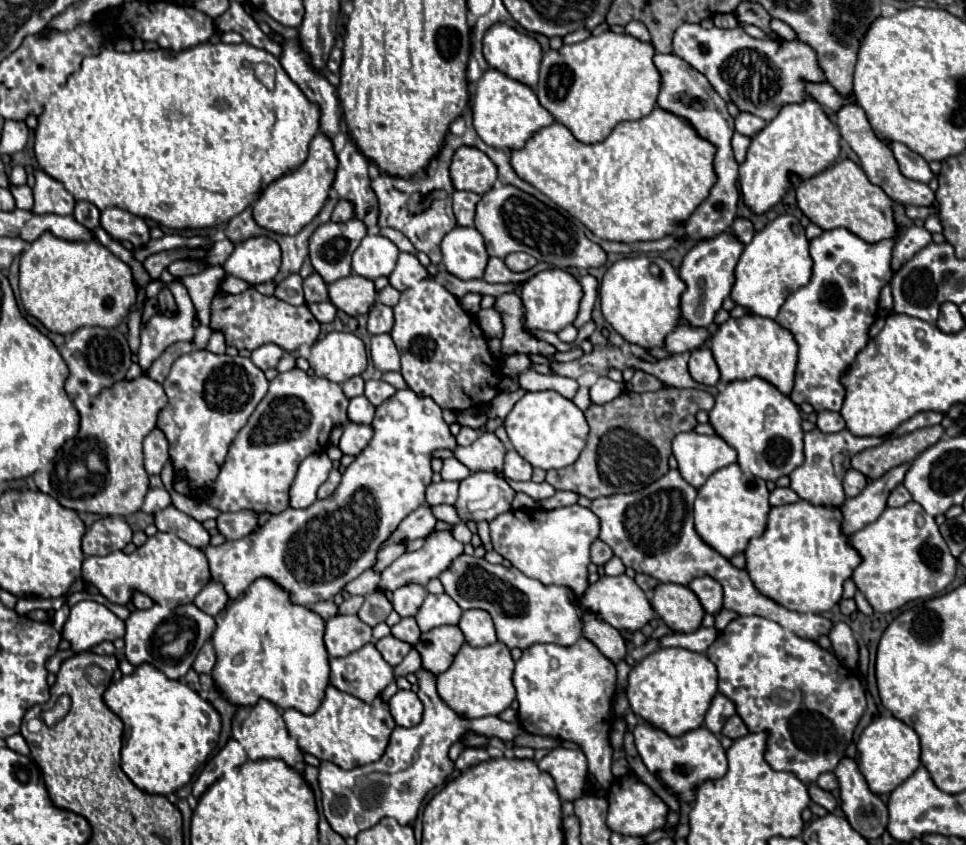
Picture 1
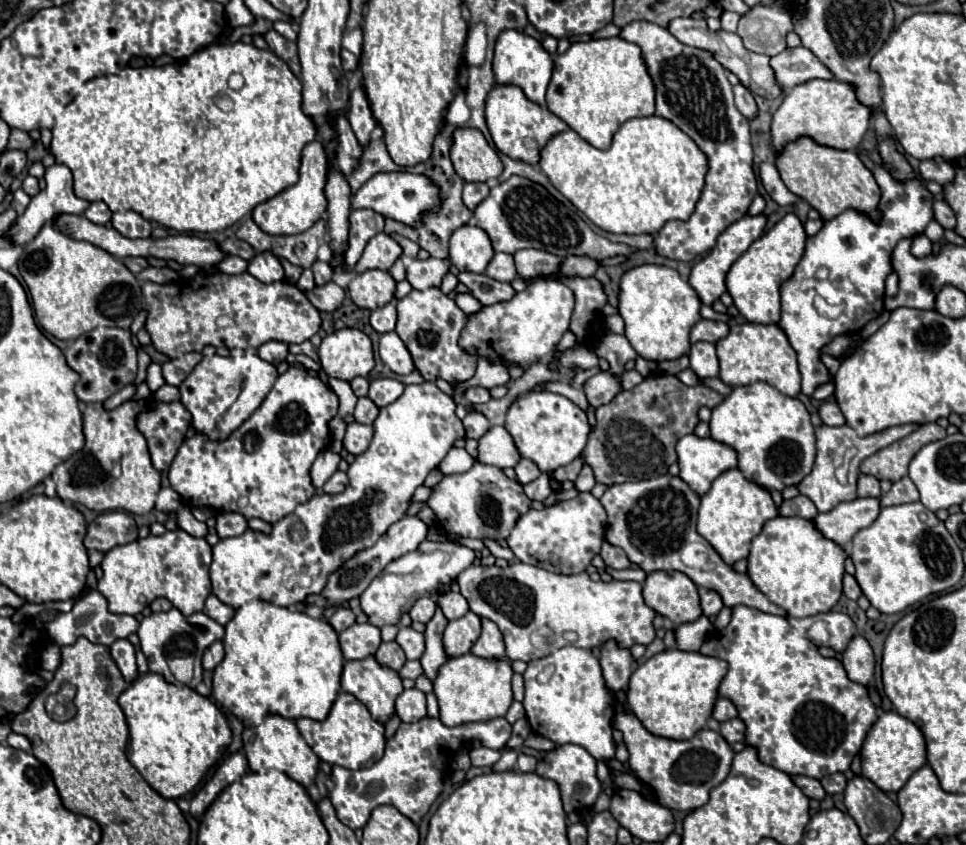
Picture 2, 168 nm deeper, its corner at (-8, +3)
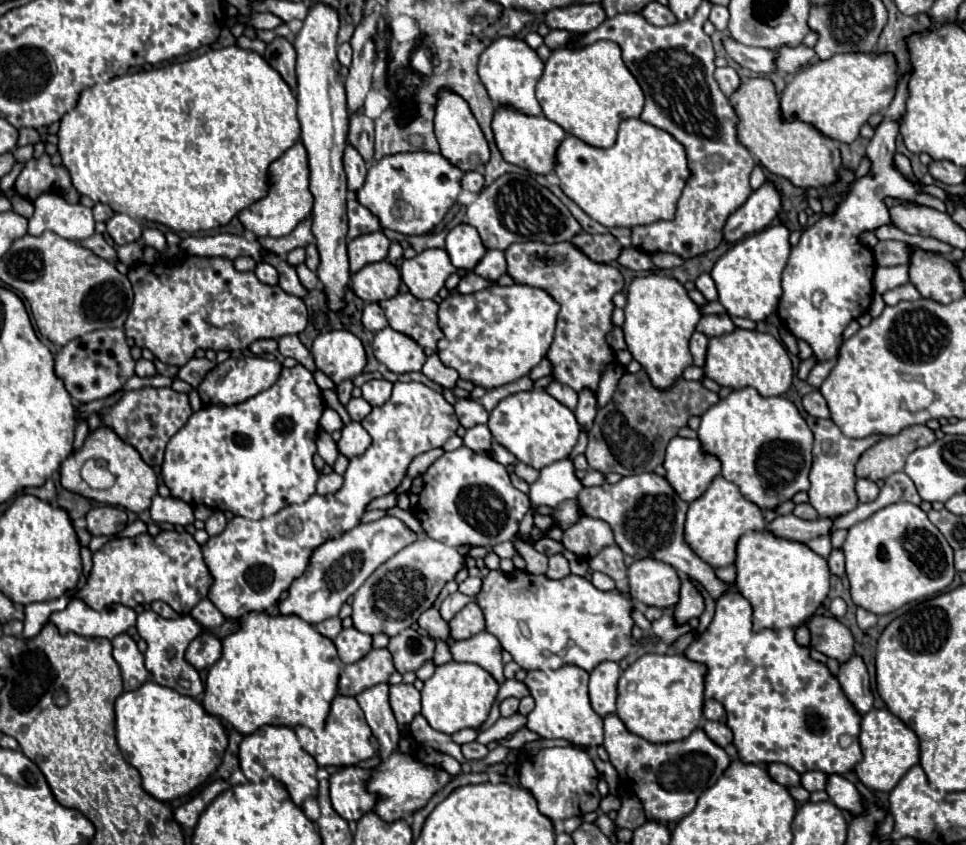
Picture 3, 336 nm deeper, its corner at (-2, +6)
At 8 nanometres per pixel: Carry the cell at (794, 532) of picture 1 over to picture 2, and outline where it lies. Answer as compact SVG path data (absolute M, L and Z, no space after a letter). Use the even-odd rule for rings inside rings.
M775 517L763 525L763 531L751 541L751 551L747 557L747 575L753 585L775 605L785 609L789 617L811 617L817 613L829 611L841 597L843 591L843 573L845 573L845 549L827 541L821 533L815 533L815 525L811 521L803 521L801 517Z

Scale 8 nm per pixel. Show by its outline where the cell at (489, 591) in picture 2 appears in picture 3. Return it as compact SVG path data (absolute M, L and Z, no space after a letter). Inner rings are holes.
M519 568L509 574L491 570L481 580L483 586L475 600L485 614L487 630L499 638L503 650L525 670L557 668L559 658L559 664L575 664L591 672L605 660L619 662L631 650L635 602L627 588L603 592L583 576L569 574L561 580L551 580ZM567 640L573 640L575 646L567 648Z

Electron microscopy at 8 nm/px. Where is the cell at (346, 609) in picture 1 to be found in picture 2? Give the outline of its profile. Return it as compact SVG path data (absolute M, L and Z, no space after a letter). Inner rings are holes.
M337 607L337 611L335 611L327 621L329 621L329 625L331 625L337 633L341 633L341 631L345 631L347 627L351 627L351 625L355 623L355 613L353 613L351 609Z

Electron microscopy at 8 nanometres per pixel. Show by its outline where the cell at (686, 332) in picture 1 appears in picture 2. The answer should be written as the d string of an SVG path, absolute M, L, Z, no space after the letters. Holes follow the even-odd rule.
M701 319L701 321L691 329L691 343L695 343L695 341L717 343L719 339L727 337L727 333L729 333L729 325L727 325L725 321Z

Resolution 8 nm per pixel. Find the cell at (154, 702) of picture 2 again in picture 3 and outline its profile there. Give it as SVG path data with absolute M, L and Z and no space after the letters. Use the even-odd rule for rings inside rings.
M149 680L141 684L137 690L123 692L115 700L115 716L117 716L117 744L123 758L139 770L143 778L143 788L157 800L169 802L173 798L181 798L201 786L219 766L223 750L227 748L227 732L221 720L209 712L191 696L183 696L177 690L169 690L165 686L157 686L157 682Z

